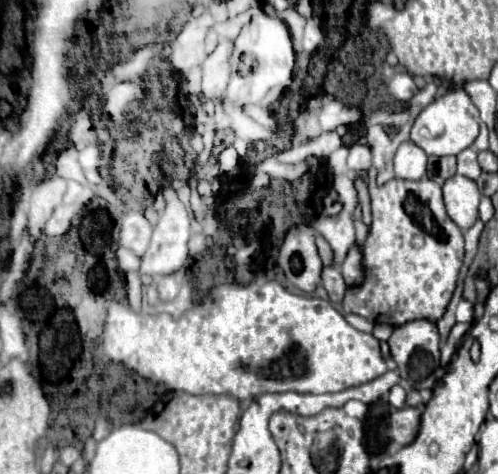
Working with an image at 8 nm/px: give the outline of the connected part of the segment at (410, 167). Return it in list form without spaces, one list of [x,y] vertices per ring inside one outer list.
[[[404,141],[394,155],[394,173],[398,179],[418,181],[426,177],[426,153],[412,141]]]

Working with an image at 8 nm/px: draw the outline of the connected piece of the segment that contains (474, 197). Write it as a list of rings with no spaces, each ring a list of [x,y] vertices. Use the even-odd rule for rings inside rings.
[[[454,175],[444,183],[444,205],[448,217],[460,229],[470,229],[476,223],[480,197],[476,183],[464,175]]]

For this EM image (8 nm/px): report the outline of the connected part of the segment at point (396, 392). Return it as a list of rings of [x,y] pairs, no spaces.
[[[400,385],[392,387],[392,391],[388,393],[388,401],[394,409],[402,409],[406,405],[406,391]]]

